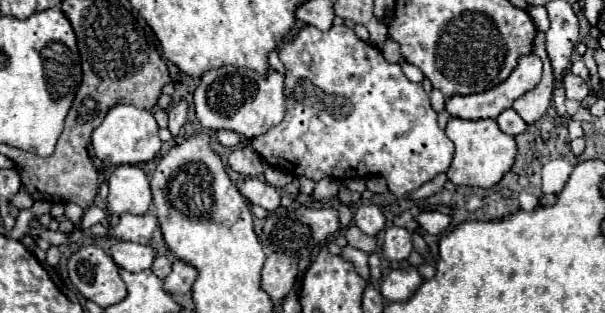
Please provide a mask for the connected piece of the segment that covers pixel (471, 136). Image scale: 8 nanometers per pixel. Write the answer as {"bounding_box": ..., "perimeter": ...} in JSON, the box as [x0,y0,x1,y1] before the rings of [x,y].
{"bounding_box":[446,118,516,188],"perimeter":[[[450,118],[446,126],[446,136],[454,142],[456,152],[452,164],[446,172],[448,180],[460,186],[478,186],[478,188],[492,188],[496,186],[502,176],[510,170],[514,156],[516,156],[516,142],[512,136],[504,134],[496,120],[462,120]]]}

